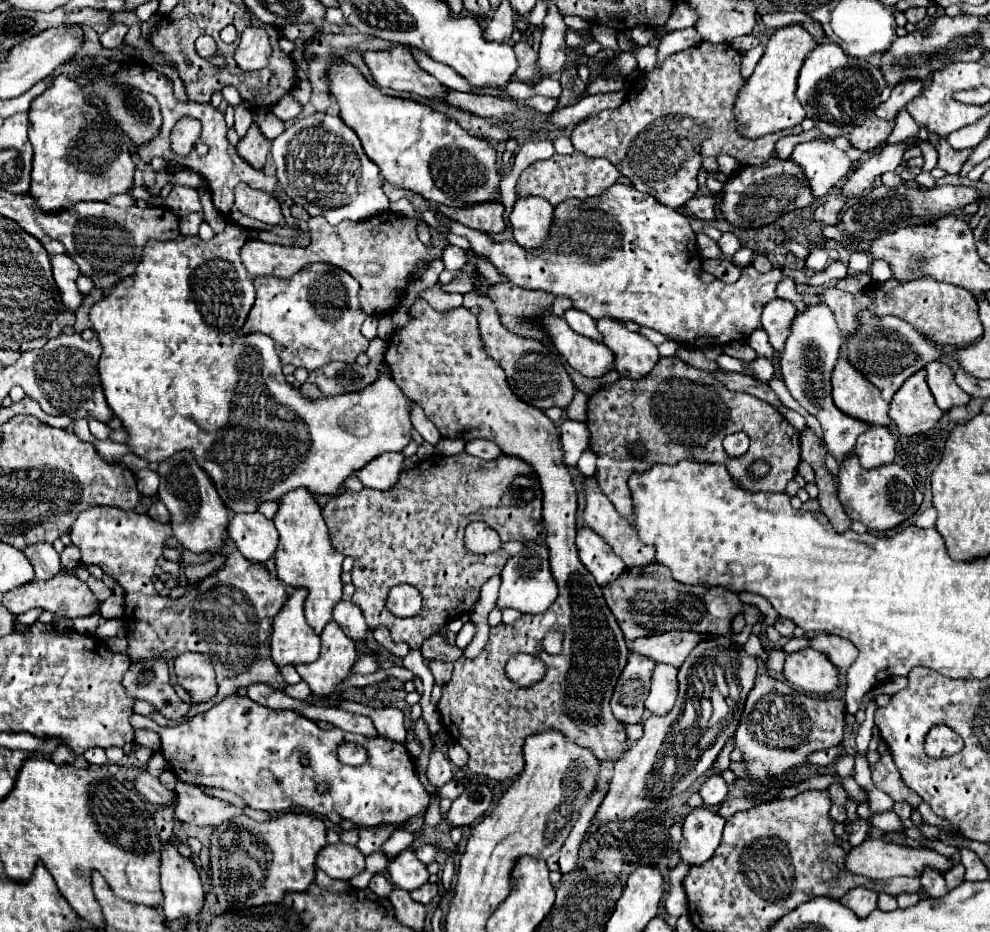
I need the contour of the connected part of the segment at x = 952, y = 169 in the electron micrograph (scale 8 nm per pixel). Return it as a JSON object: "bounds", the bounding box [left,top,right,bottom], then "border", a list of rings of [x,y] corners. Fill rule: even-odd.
{"bounds":[935,138,974,175],"border":[[[944,138],[940,139],[935,148],[938,153],[937,167],[948,174],[956,175],[960,173],[959,161],[966,161],[974,151],[974,148],[955,150]]]}

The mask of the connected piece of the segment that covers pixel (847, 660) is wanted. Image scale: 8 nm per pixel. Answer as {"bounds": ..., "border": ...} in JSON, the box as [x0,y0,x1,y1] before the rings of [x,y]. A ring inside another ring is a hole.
{"bounds":[810,635,858,673],"border":[[[814,635],[810,639],[810,647],[822,651],[840,673],[846,673],[848,665],[852,665],[854,657],[858,655],[858,649],[854,649],[850,641],[836,635]]]}

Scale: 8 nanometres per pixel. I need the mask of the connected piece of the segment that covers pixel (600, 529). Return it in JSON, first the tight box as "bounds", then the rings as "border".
{"bounds":[582,477,654,567],"border":[[[582,477],[584,479],[584,485],[586,485],[586,509],[584,509],[584,521],[586,525],[598,533],[608,545],[610,549],[626,563],[626,567],[644,567],[644,565],[650,565],[654,563],[654,545],[646,545],[640,541],[638,537],[638,531],[634,529],[632,521],[618,515],[618,511],[614,509],[614,505],[610,505],[610,499],[606,495],[602,495],[602,491],[598,489],[594,477]]]}

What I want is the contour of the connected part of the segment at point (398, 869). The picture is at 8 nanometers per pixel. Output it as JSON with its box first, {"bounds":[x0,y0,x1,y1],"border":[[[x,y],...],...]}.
{"bounds":[388,853,430,891],"border":[[[402,853],[402,857],[398,857],[398,861],[390,861],[388,869],[390,869],[390,877],[392,877],[394,885],[404,891],[414,891],[414,889],[422,887],[430,877],[426,865],[422,861],[418,861],[414,853]]]}

